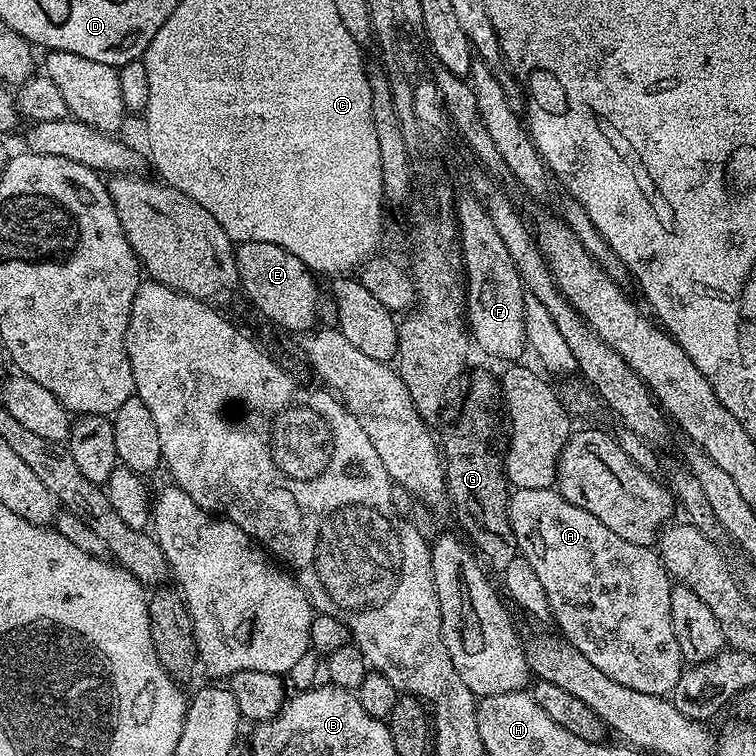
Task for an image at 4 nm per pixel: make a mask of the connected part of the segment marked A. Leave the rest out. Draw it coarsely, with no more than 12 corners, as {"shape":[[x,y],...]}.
{"shape":[[555,487],[508,525],[559,635],[667,697],[674,581]]}

